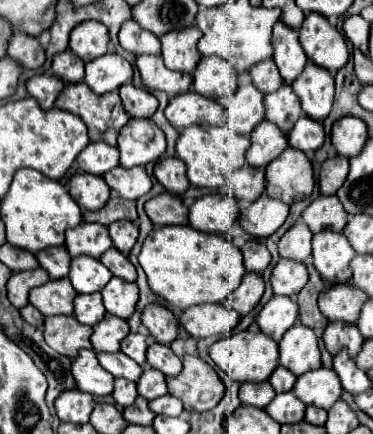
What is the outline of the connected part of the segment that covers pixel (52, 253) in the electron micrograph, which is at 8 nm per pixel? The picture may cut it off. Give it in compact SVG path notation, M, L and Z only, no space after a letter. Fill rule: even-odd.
M48 247L40 253L36 253L36 259L42 269L48 271L50 279L62 279L68 277L70 271L70 255L66 247Z

